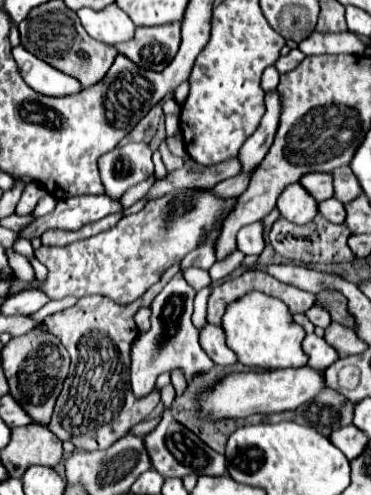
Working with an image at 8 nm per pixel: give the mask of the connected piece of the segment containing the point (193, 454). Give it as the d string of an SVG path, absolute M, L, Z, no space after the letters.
M172 384L165 386L161 391L161 401L166 410L162 416L162 422L158 424L156 430L152 430L146 436L146 448L150 452L152 466L164 476L164 478L184 478L188 474L196 476L222 476L226 474L226 458L212 448L208 448L194 432L190 432L186 426L182 426L178 420L172 418L170 405L173 402L176 392Z

